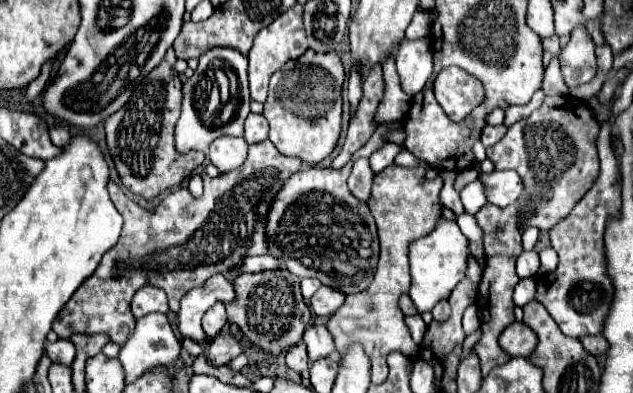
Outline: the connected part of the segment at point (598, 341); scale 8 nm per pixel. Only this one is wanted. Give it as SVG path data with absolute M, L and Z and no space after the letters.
M595 335L595 337L583 337L581 339L583 347L591 353L591 355L603 355L607 351L607 339L603 339L603 335Z

